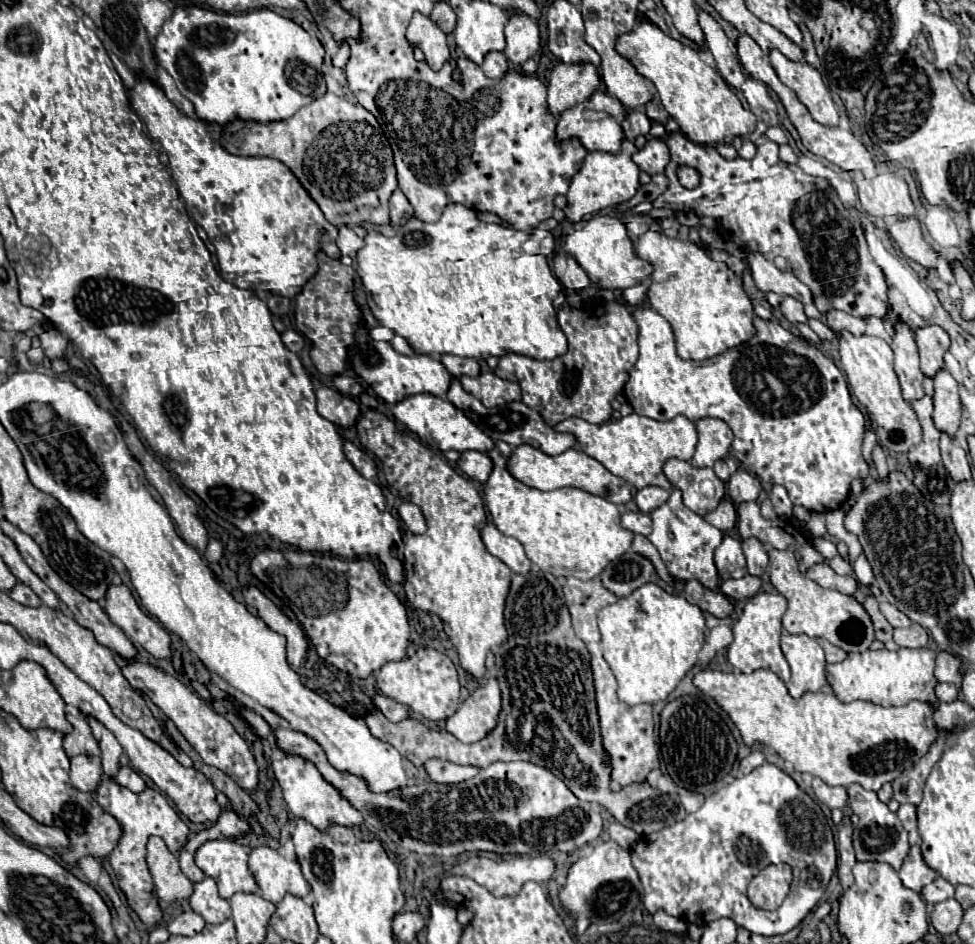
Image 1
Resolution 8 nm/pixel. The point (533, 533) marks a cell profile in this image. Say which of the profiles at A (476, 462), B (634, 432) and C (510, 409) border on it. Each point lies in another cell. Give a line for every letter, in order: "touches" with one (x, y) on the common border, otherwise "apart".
A: touches (492, 469)
B: apart
C: touches (505, 442)

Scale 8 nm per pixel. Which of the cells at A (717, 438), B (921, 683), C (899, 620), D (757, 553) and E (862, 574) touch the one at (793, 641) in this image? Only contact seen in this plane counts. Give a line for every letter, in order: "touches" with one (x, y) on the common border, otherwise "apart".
A: apart
B: touches (825, 675)
C: apart
D: apart
E: apart

